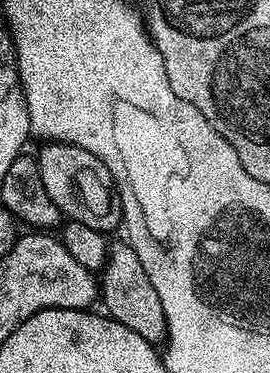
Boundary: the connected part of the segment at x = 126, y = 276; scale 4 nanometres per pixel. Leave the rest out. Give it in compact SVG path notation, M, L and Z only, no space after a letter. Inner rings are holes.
M128 241L111 242L106 252L106 264L100 272L100 303L105 314L120 325L128 325L132 333L140 333L144 341L155 345L166 338L166 318L164 307L160 305L160 297L156 297L156 289L152 281L148 281L148 273L144 273L144 265L140 265L140 257L136 257L136 249Z

